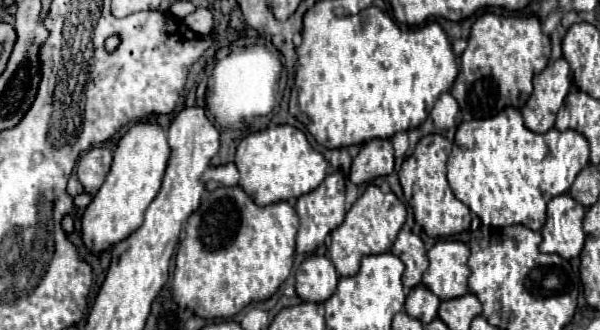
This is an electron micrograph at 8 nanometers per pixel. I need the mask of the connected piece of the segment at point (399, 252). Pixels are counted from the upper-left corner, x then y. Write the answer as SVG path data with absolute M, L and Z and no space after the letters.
M400 231L396 243L392 245L392 253L396 257L402 259L402 263L406 265L406 271L402 275L402 283L404 289L410 291L414 287L418 287L422 283L422 275L428 267L428 257L426 257L426 249L424 243L418 235L414 235L412 231Z

